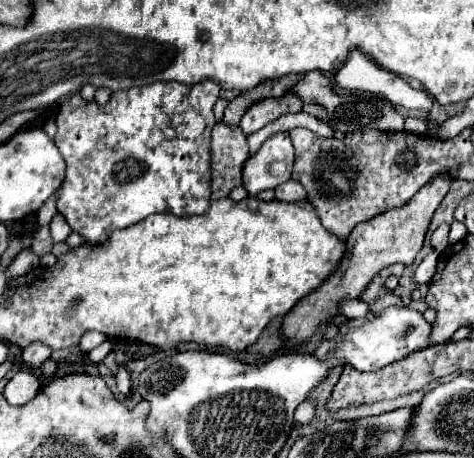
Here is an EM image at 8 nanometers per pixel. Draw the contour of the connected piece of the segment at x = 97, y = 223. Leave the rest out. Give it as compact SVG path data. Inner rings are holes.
M202 81L202 83L192 85L192 87L182 85L182 83L152 83L152 85L144 85L144 87L122 89L122 91L112 93L110 101L104 107L96 105L96 101L82 99L80 93L70 95L62 103L60 113L56 117L58 131L54 137L54 143L66 161L66 177L64 177L62 187L58 189L56 205L58 205L58 211L70 223L70 227L76 233L84 235L86 243L100 245L100 243L106 243L110 231L140 223L142 219L146 219L148 215L154 215L154 213L174 213L174 215L202 215L202 213L206 213L206 209L210 205L210 185L208 185L210 183L210 131L216 125L216 117L214 117L212 107L214 107L218 97L220 97L220 85L216 81Z

